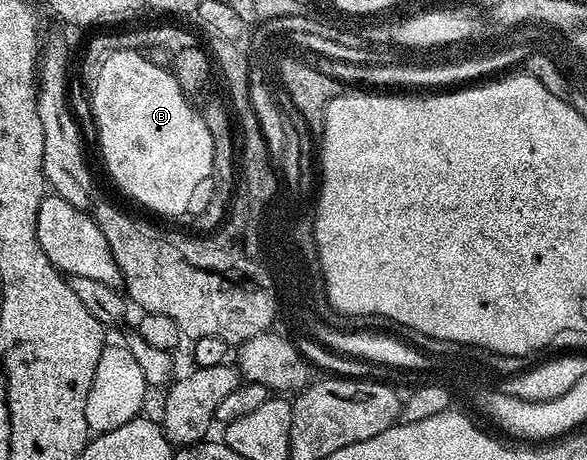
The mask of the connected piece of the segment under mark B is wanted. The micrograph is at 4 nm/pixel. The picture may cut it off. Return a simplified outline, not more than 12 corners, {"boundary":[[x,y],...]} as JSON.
{"boundary":[[137,49],[90,86],[122,192],[180,217],[214,143],[176,76]]}

